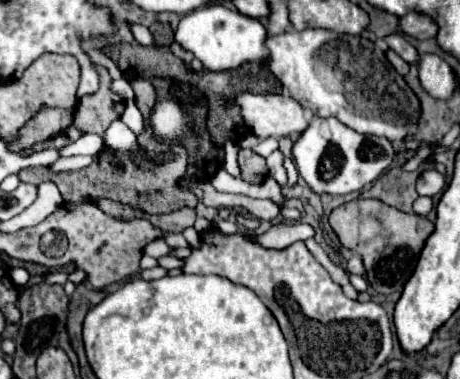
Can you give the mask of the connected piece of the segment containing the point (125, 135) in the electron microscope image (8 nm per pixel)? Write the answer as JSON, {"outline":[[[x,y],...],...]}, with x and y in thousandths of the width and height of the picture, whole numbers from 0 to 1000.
{"outline":[[[248,317],[230,348],[226,348],[226,375],[248,391],[248,396],[261,396],[265,406],[291,406],[300,401],[300,380],[296,380],[296,359],[291,348],[265,322],[265,317]]]}

